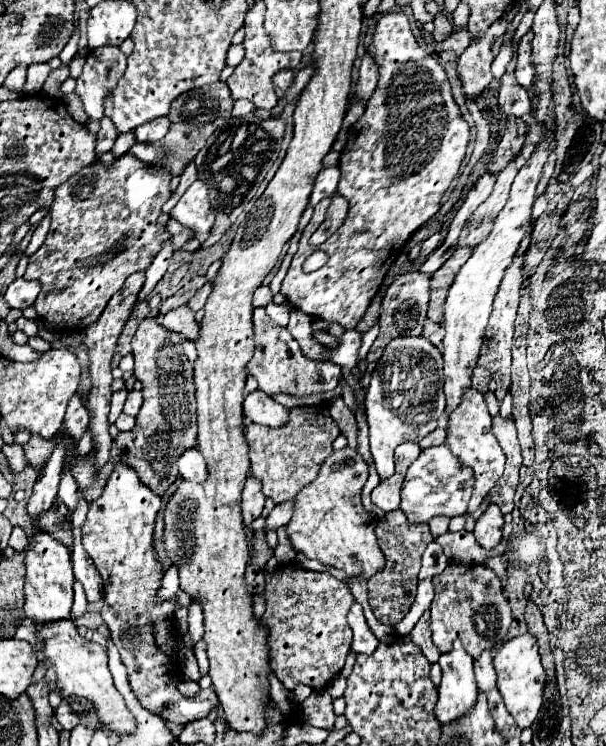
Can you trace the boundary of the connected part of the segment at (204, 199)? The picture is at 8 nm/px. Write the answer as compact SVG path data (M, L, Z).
M195 181L185 195L179 199L179 203L175 205L175 209L171 211L171 215L183 223L185 227L195 231L195 237L205 243L211 227L215 223L215 215L213 209L209 205L209 195L207 195L207 187L203 181Z

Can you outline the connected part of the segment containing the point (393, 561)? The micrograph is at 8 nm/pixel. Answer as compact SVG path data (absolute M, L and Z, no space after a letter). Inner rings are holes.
M399 509L387 513L385 519L381 519L377 523L375 533L379 539L379 547L381 547L383 555L387 557L387 567L367 581L369 605L371 605L377 621L393 627L411 609L411 603L413 603L415 591L417 591L417 573L421 567L421 555L423 555L425 547L433 541L433 535L431 535L427 523L419 523L419 525L409 523L405 519L405 513Z

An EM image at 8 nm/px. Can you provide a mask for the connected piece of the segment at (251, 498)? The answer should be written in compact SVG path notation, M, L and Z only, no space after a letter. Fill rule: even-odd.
M247 477L245 489L243 489L243 519L245 519L245 527L251 531L251 523L261 515L263 511L263 503L265 497L261 493L261 481L257 481L255 477Z

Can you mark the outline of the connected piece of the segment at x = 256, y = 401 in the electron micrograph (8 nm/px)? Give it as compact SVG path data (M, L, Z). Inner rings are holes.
M259 389L245 397L243 415L251 419L251 423L259 423L265 427L281 427L289 421L289 409L279 405Z

